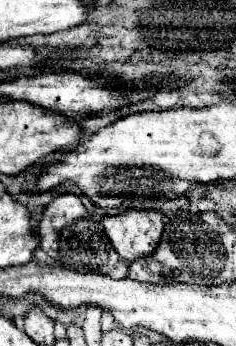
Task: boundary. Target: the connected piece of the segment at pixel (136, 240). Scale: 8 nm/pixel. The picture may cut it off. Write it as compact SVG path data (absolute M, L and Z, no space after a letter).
M125 210L125 214L103 218L101 224L127 264L151 256L163 234L163 214L157 210Z

